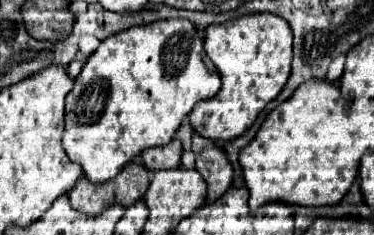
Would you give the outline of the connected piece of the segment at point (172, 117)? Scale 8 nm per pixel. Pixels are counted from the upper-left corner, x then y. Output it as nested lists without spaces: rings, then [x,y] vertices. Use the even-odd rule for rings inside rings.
[[[162,19],[148,25],[130,27],[104,39],[92,57],[88,57],[84,63],[84,69],[74,81],[74,89],[66,97],[66,131],[62,145],[70,159],[82,165],[84,175],[90,177],[90,181],[110,181],[146,147],[170,143],[174,131],[192,111],[196,101],[214,95],[218,89],[218,69],[208,59],[204,51],[204,39],[192,21]]]

